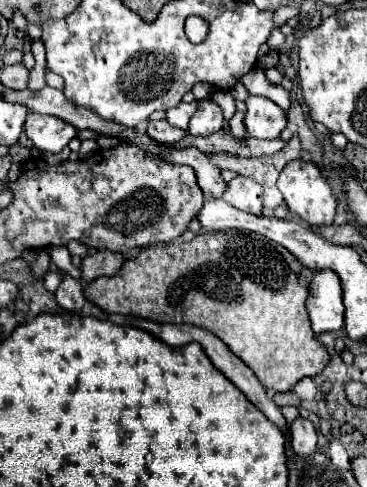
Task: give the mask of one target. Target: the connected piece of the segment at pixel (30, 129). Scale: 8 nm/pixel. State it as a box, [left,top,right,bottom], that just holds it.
[24,112,76,152]

